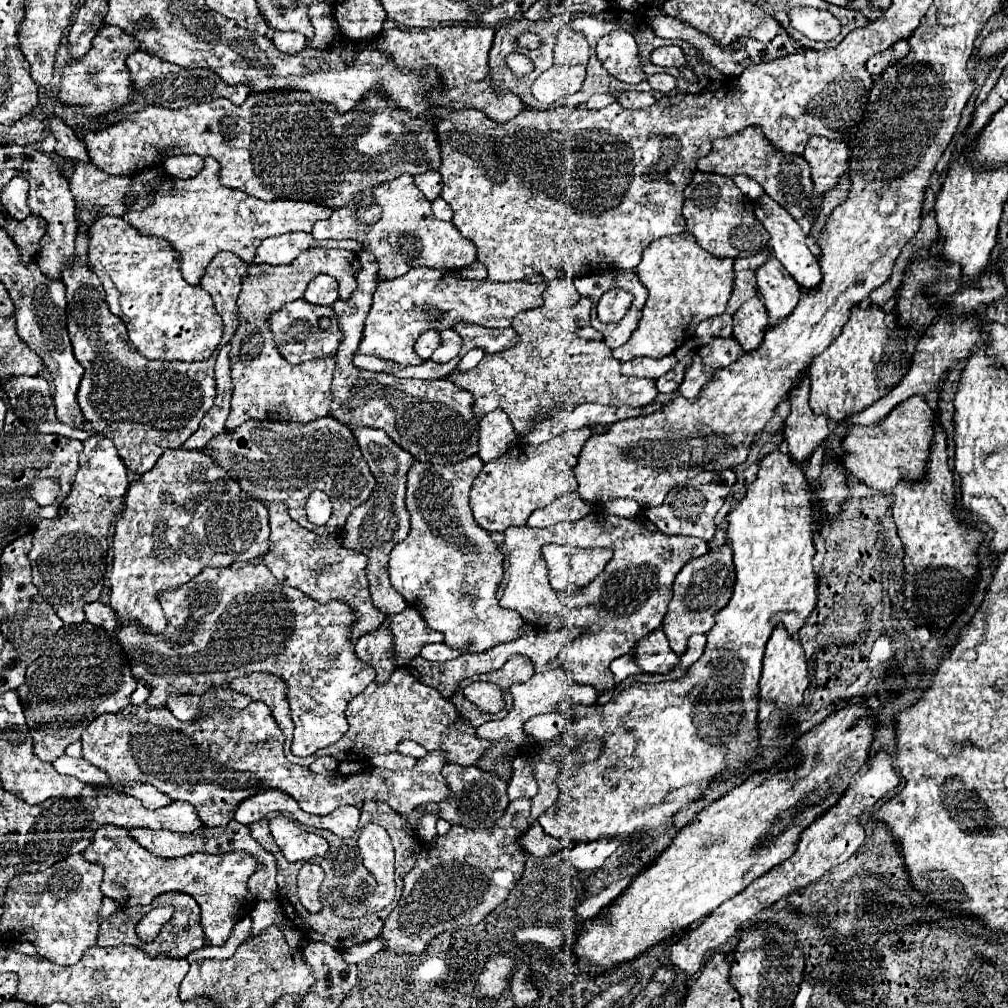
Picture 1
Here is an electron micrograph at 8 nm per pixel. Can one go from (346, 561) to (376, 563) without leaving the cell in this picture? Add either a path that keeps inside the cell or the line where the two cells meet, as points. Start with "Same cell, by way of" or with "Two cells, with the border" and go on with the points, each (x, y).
Two cells, with the border (341, 534), (342, 543), (345, 545), (345, 548), (349, 548), (350, 551), (361, 552), (362, 555), (366, 556), (365, 574), (373, 603)

